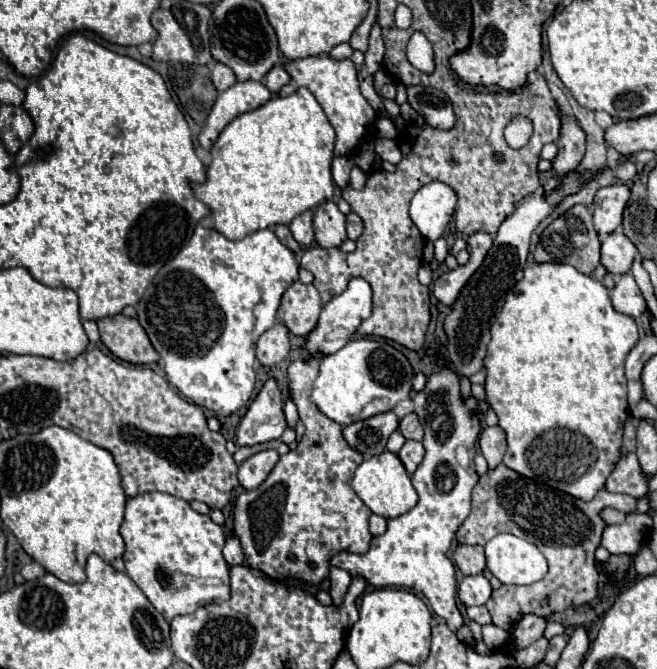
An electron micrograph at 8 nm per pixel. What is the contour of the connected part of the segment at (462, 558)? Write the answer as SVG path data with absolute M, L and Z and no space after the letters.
M460 544L454 550L454 562L460 568L462 574L482 574L486 564L484 564L484 548L482 546L466 546Z

